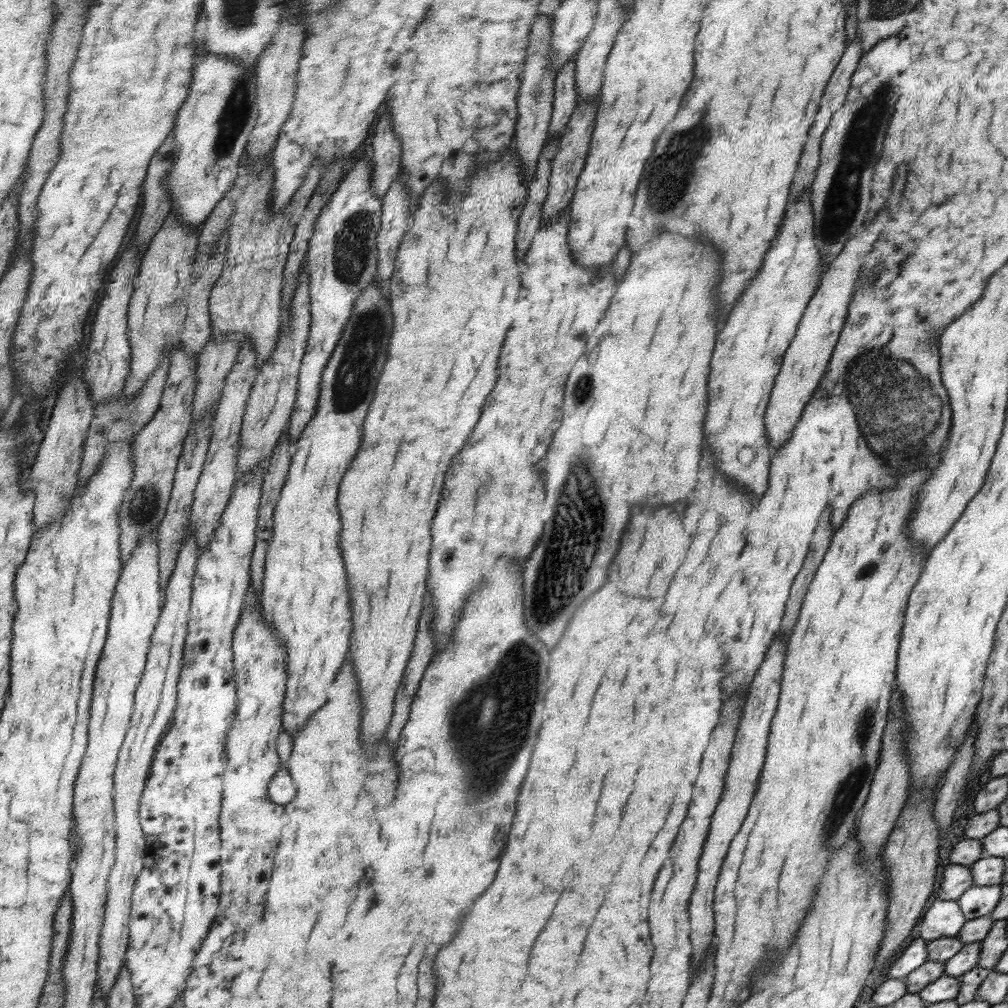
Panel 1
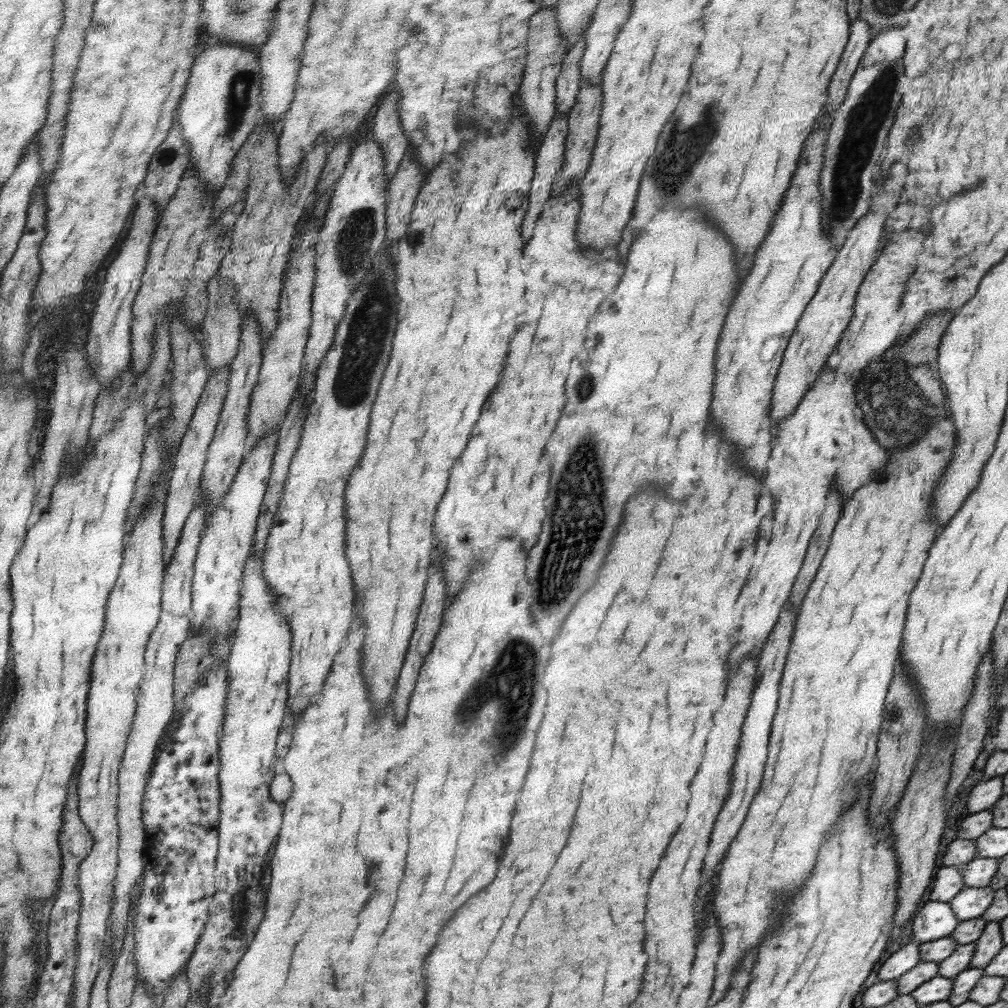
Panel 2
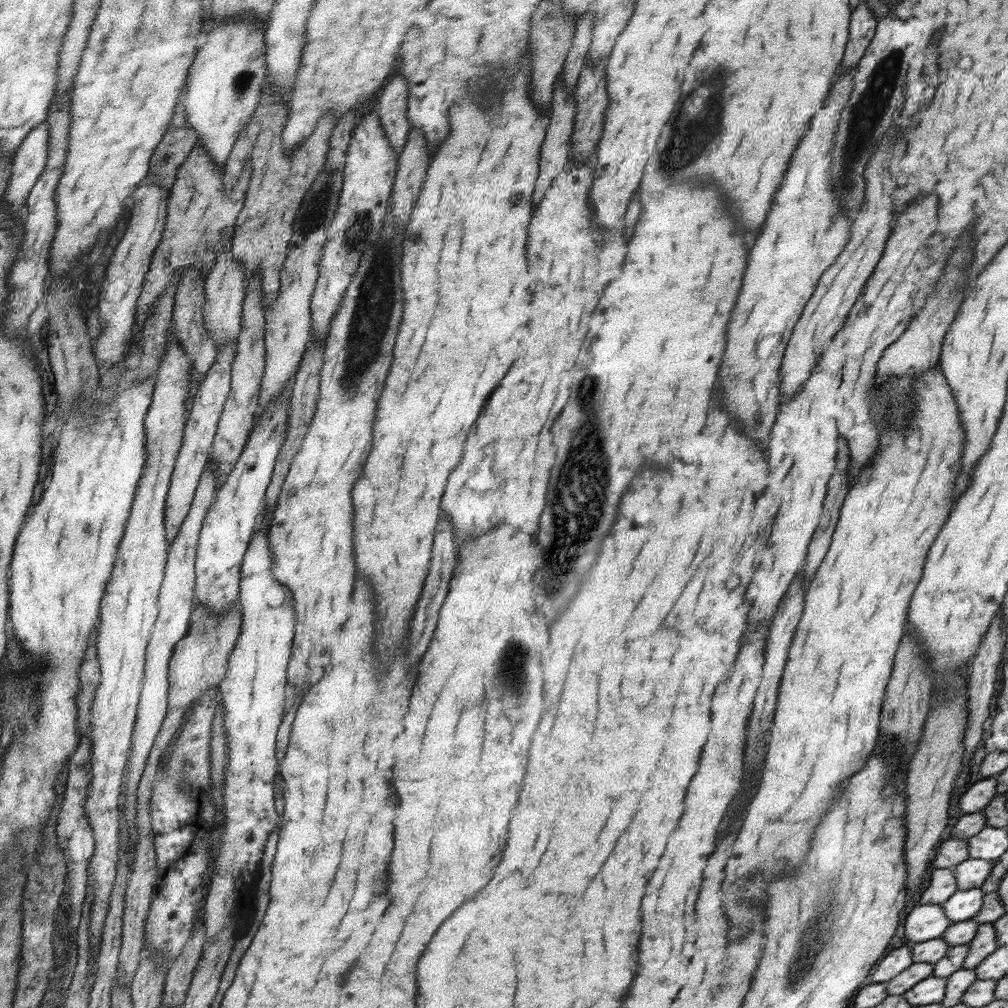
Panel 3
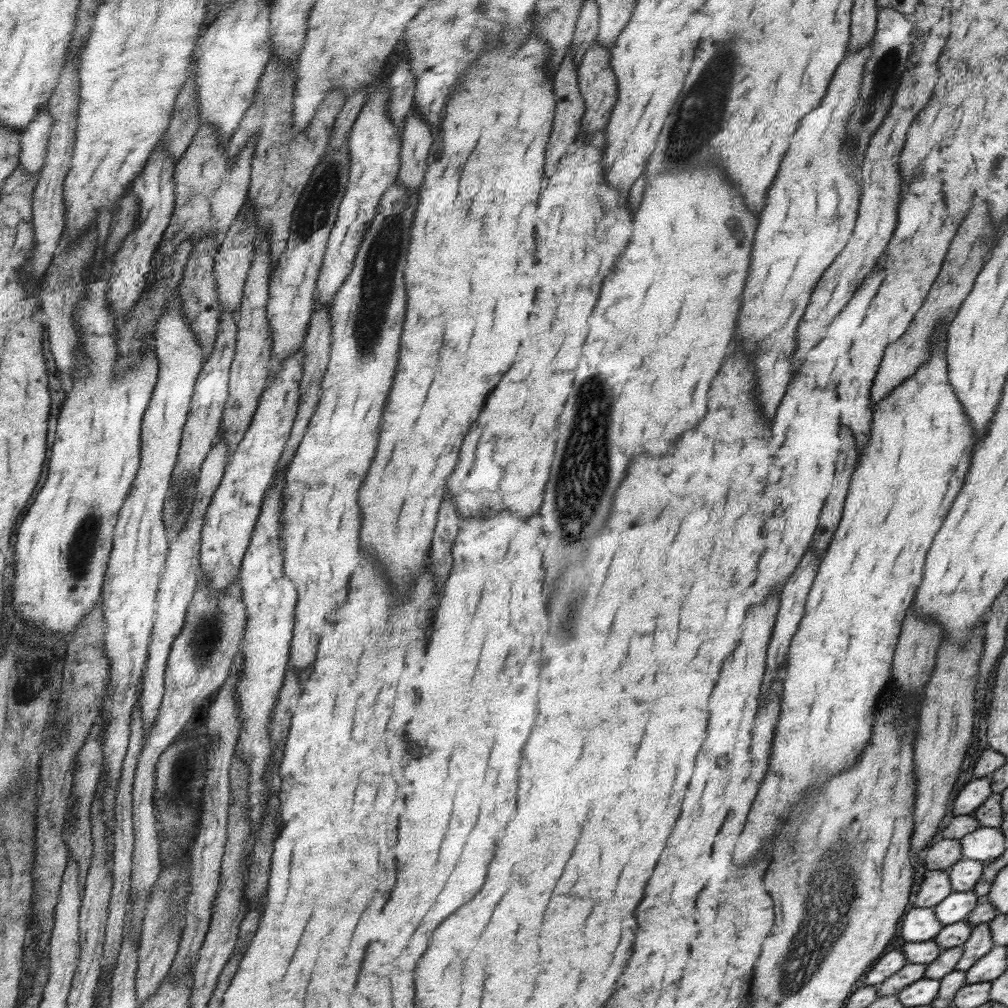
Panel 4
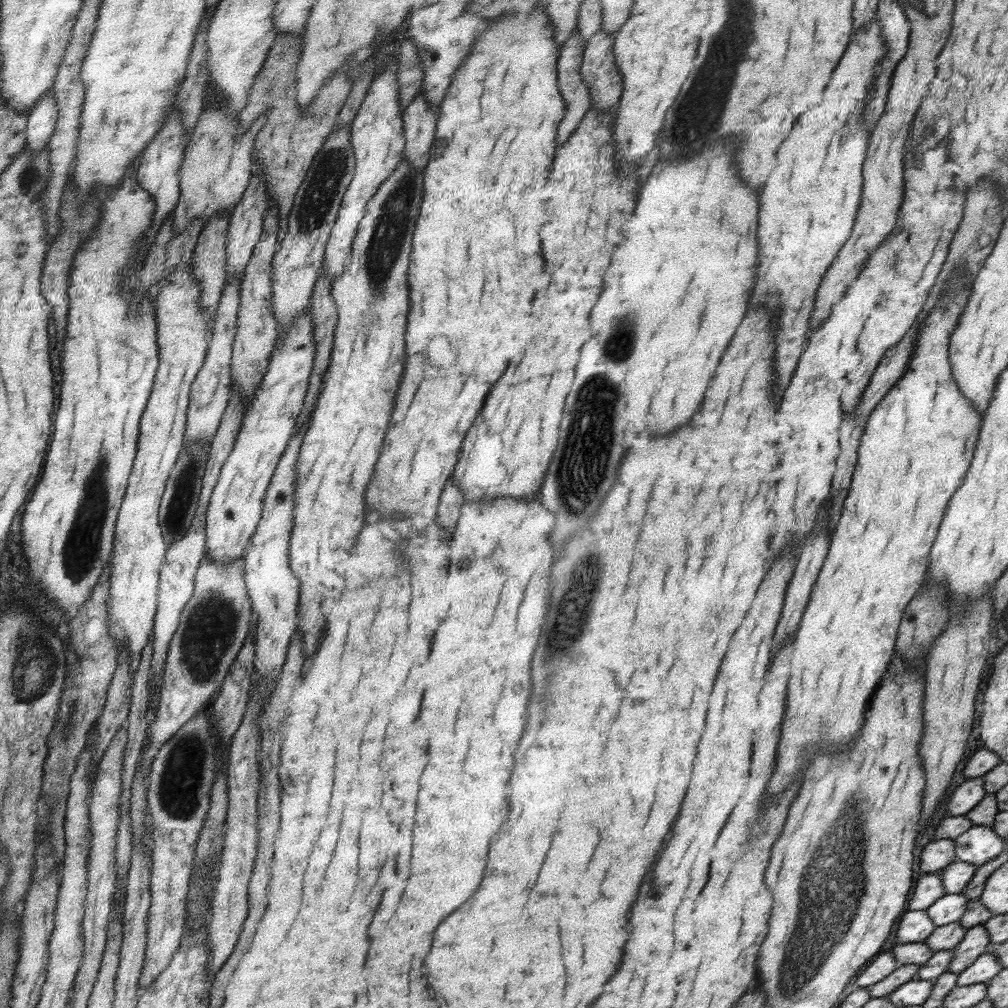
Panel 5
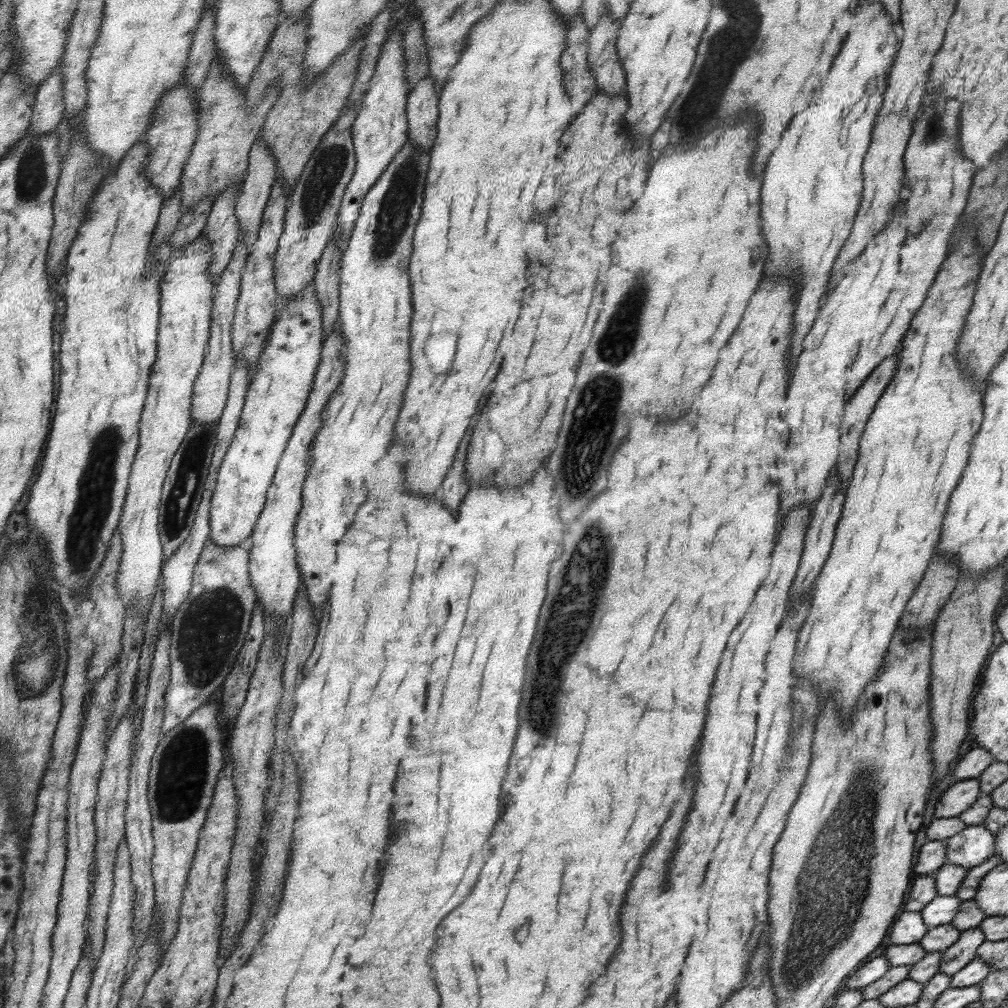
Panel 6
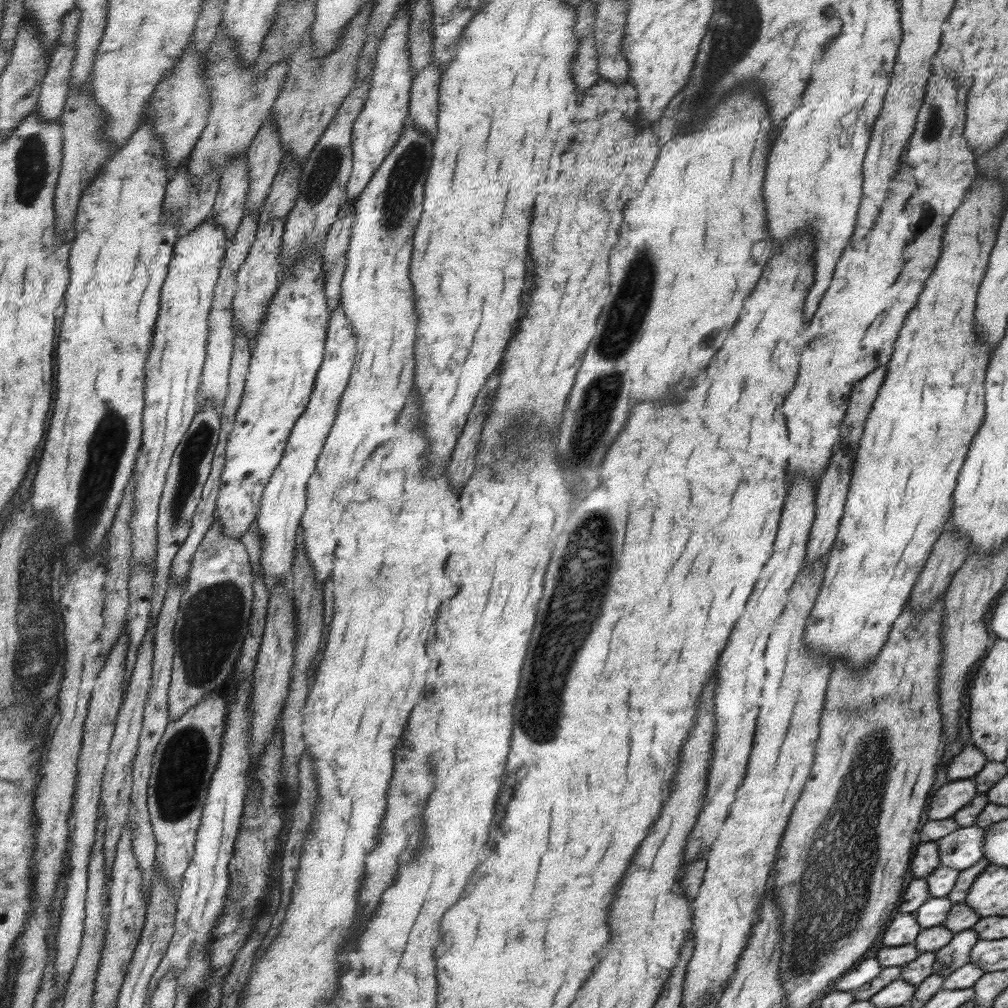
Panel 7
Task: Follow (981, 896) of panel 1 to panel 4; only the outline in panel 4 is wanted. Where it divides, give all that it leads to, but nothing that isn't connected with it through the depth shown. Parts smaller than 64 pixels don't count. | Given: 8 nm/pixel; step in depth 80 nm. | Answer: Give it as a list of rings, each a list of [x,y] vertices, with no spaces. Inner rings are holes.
[[[973,890],[968,892],[952,891],[934,907],[935,917],[943,926],[964,921],[970,912],[977,907],[977,898],[978,896],[974,894]]]

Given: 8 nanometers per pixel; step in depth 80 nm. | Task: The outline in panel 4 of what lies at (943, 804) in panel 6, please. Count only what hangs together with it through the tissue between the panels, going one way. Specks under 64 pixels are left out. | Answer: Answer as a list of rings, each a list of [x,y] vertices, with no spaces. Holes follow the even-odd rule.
[[[988,776],[967,783],[952,804],[953,815],[968,815],[980,808],[992,794],[991,780]]]

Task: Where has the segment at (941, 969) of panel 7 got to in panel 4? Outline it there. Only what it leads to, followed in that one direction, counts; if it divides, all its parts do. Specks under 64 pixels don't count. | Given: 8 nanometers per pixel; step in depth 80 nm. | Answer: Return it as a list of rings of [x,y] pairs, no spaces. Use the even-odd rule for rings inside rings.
[[[988,923],[973,926],[968,940],[962,945],[964,952],[955,966],[955,970],[967,971],[978,960],[986,956],[995,946]]]

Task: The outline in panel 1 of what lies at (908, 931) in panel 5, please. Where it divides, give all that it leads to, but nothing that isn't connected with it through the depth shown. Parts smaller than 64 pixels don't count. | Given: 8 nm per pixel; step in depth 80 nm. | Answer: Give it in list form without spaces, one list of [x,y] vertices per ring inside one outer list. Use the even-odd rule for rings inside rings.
[[[937,898],[932,902],[932,906],[925,910],[918,923],[920,938],[931,941],[942,937],[956,937],[966,919],[956,900]]]

